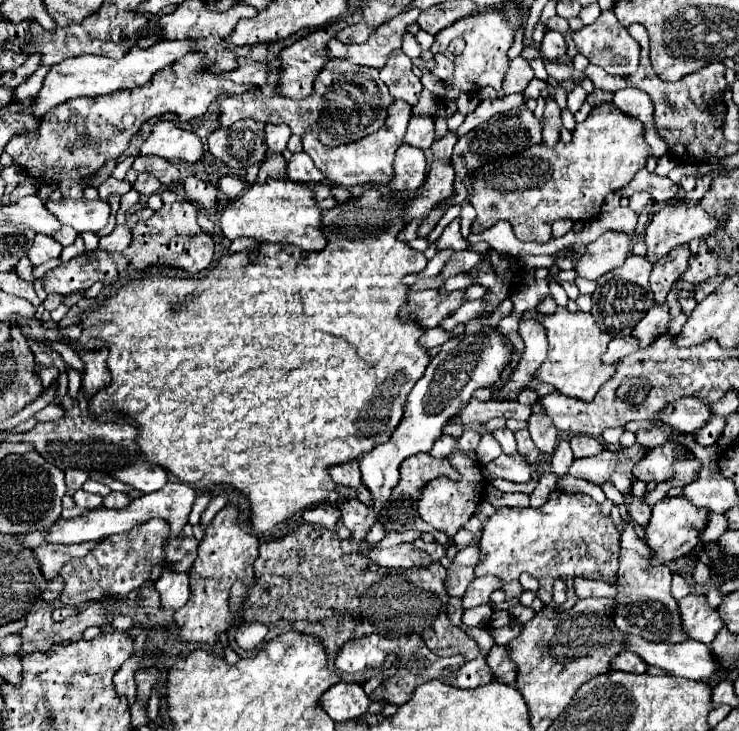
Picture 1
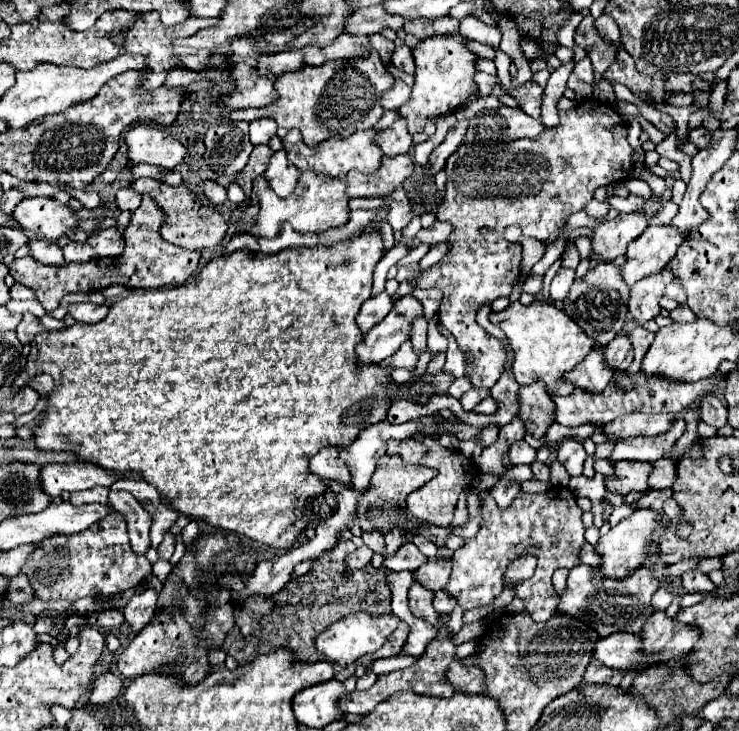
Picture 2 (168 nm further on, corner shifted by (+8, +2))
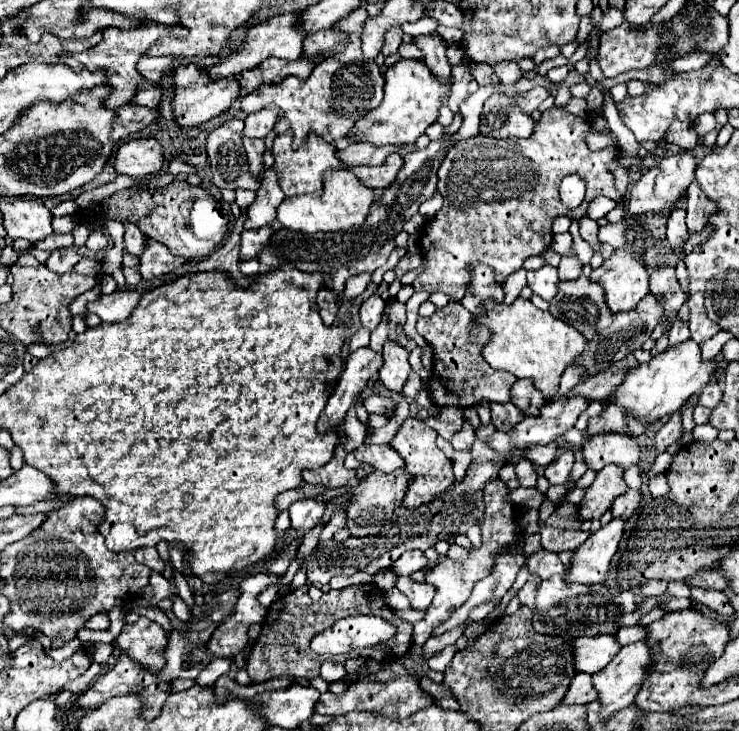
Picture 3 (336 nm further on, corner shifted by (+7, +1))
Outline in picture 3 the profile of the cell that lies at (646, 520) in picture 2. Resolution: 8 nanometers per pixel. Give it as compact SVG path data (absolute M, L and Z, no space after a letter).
M615 517L609 525L603 525L597 533L593 533L575 551L567 581L569 583L583 583L583 585L603 583L609 573L611 559L619 551L623 529L625 529L625 519Z

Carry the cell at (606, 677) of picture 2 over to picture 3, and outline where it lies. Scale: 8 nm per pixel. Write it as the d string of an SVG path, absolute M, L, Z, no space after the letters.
M577 673L571 681L571 687L563 699L563 703L593 703L593 709L599 709L599 695L595 695L595 685L591 683L591 675Z

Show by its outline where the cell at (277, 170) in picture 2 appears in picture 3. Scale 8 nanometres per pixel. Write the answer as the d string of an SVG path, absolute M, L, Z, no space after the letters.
M269 167L265 171L265 177L261 179L255 201L249 205L245 229L259 229L263 225L271 225L275 221L275 211L283 199L285 195L279 187L279 175L275 175L275 167Z

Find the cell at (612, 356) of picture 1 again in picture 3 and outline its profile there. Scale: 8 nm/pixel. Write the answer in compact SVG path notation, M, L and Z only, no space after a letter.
M577 395L577 397L553 397L551 401L547 401L547 403L543 405L541 415L538 417L526 416L523 421L515 427L515 433L513 433L513 435L505 435L503 431L497 431L497 433L489 439L489 447L495 449L495 451L499 451L505 459L509 459L509 453L511 453L513 447L517 447L517 449L521 451L521 455L523 455L523 449L525 449L527 445L531 445L531 443L547 445L547 443L551 443L557 435L567 433L567 431L575 425L577 417L579 417L587 407L589 407L589 403L587 403L587 399L583 399L581 395Z

